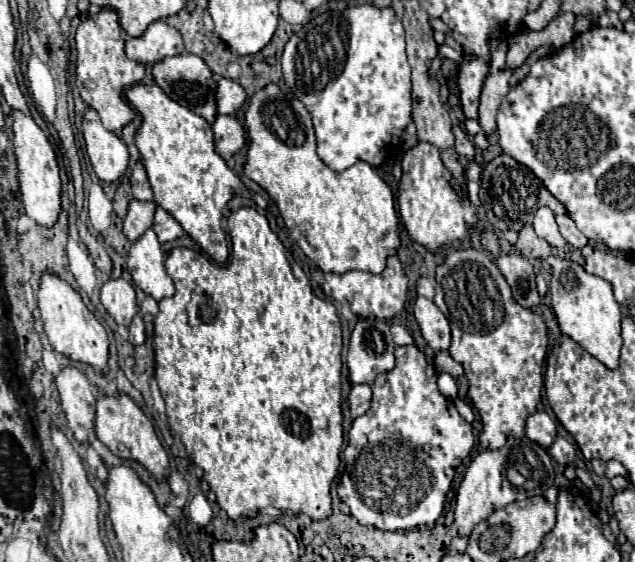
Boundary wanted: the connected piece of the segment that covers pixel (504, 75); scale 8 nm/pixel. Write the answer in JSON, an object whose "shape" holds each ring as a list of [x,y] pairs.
{"shape":[[[545,48],[535,50],[531,54],[531,58],[523,66],[519,66],[515,70],[503,68],[499,72],[489,72],[487,74],[485,84],[483,84],[483,90],[481,90],[481,106],[479,106],[479,118],[477,118],[479,124],[483,126],[483,132],[485,134],[491,134],[497,128],[495,118],[497,118],[497,110],[499,110],[501,98],[511,90],[511,86],[515,86],[527,74],[529,64],[533,60],[545,56],[545,54],[549,54],[549,52],[545,52]]]}

